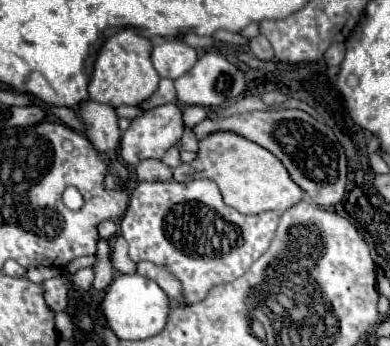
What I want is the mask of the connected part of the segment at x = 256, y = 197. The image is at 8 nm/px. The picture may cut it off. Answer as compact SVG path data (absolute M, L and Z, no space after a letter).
M215 132L199 142L197 158L189 164L179 164L173 170L173 180L189 182L195 178L213 180L223 196L223 202L243 214L259 214L265 210L283 212L303 198L303 190L289 178L285 166L269 150L231 132Z

